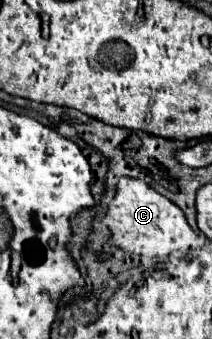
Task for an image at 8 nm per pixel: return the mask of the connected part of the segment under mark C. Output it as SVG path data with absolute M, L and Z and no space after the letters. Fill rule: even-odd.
M128 176L120 178L110 206L112 210L106 220L106 226L112 232L112 240L116 248L124 252L148 254L166 260L174 252L182 252L182 254L190 252L192 244L196 242L196 234L190 228L184 212L172 200L168 200L158 190L154 190L152 186L148 186L138 178L128 178ZM136 240L146 240L146 242L136 242Z

